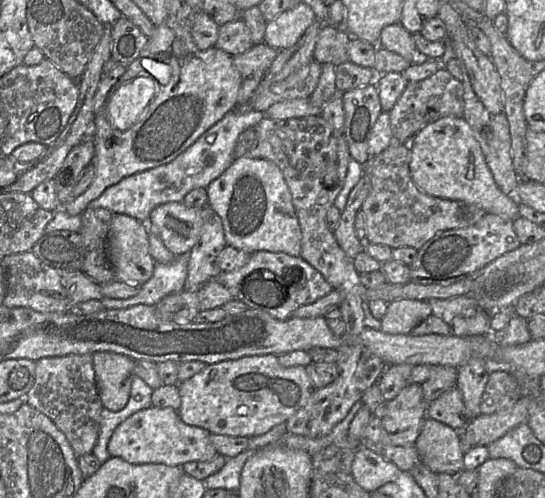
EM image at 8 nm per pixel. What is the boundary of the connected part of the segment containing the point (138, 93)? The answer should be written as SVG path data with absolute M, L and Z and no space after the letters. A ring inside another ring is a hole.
M135 77L123 85L117 83L110 91L107 104L109 120L113 128L126 131L143 116L155 94L155 82L151 77Z

